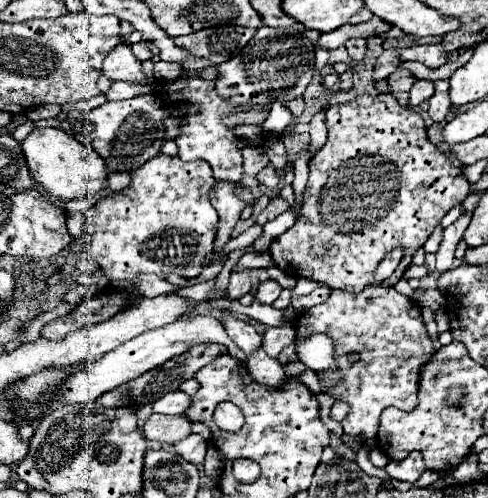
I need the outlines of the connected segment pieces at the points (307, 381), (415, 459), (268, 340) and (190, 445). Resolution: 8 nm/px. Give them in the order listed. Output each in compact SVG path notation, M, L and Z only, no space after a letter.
M305 370L303 372L303 376L299 378L301 382L303 382L306 386L309 387L309 389L315 394L318 395L321 393L321 386L319 381L316 378L315 373L312 370Z
M411 452L409 458L405 458L405 460L401 460L401 462L395 462L395 460L393 460L393 462L385 468L385 472L387 472L391 478L395 478L395 480L405 480L405 482L417 482L417 480L423 476L425 470L427 470L427 468L425 468L423 458L421 458L419 452Z
M277 326L277 328L267 328L263 334L263 348L269 356L277 358L277 354L289 346L295 340L295 330L291 326Z
M191 434L187 438L183 438L181 442L175 444L175 450L181 458L185 458L187 462L199 466L199 470L203 468L203 460L205 460L205 452L207 452L207 442L199 436L199 434Z

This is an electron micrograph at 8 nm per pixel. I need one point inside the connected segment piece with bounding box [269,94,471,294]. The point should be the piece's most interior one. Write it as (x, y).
(378, 182)

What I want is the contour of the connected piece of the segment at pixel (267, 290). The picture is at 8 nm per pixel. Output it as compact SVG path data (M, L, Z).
M267 280L267 282L263 282L261 286L259 286L259 292L257 292L257 300L259 302L263 302L263 304L273 304L277 298L279 298L279 294L281 294L281 284L279 282L275 282L275 280Z

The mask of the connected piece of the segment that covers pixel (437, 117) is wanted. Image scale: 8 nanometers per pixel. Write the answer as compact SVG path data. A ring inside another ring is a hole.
M437 80L435 82L435 94L429 100L429 106L431 106L429 108L429 116L435 122L443 122L445 116L447 116L447 112L449 112L451 102L449 102L447 90L449 90L449 82L445 82L445 80Z

